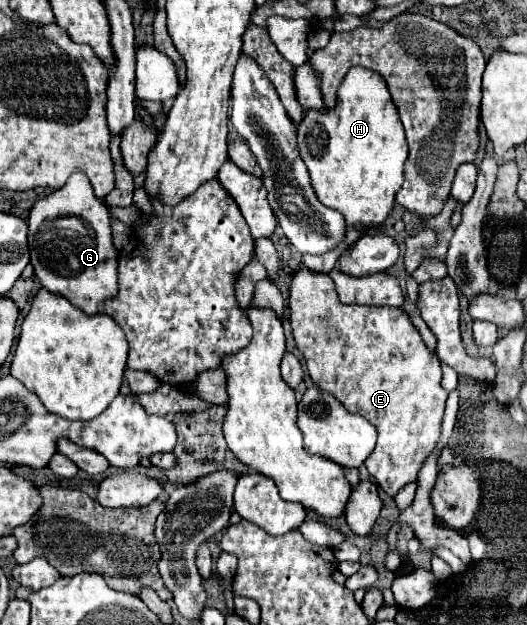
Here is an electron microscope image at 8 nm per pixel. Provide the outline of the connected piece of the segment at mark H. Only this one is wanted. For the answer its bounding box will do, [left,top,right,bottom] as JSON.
[297,67,409,227]

